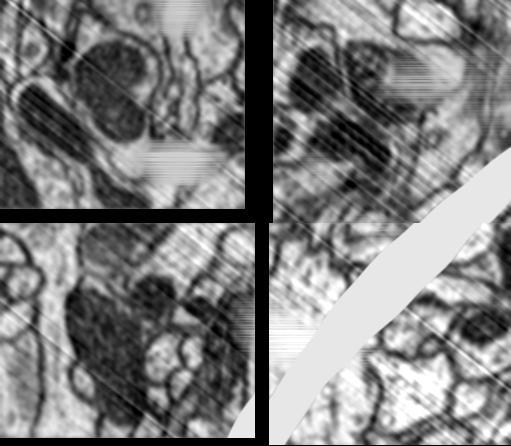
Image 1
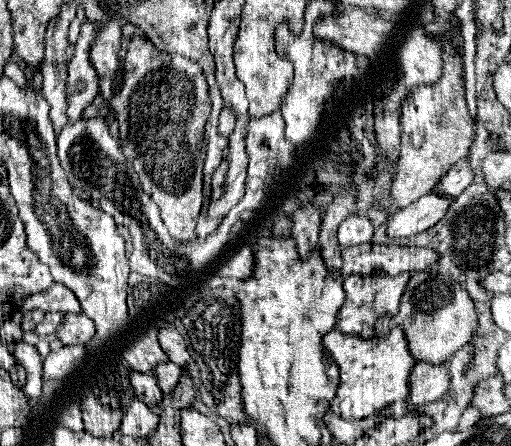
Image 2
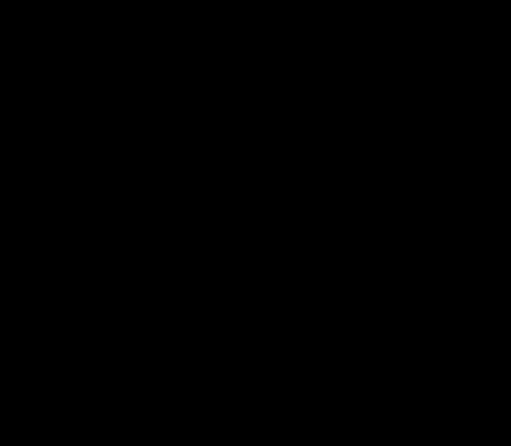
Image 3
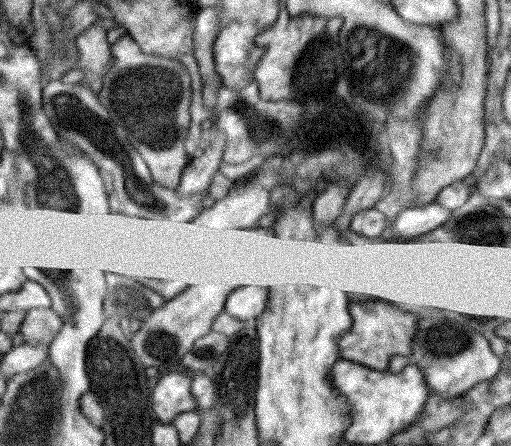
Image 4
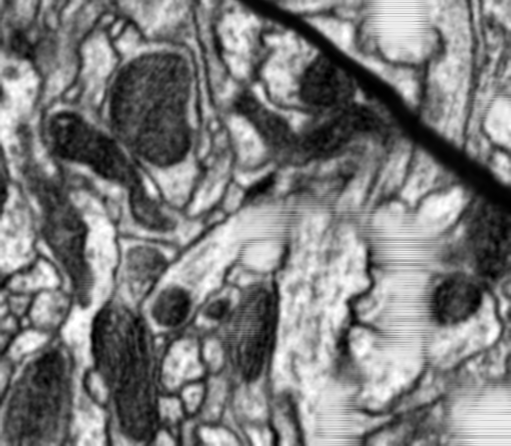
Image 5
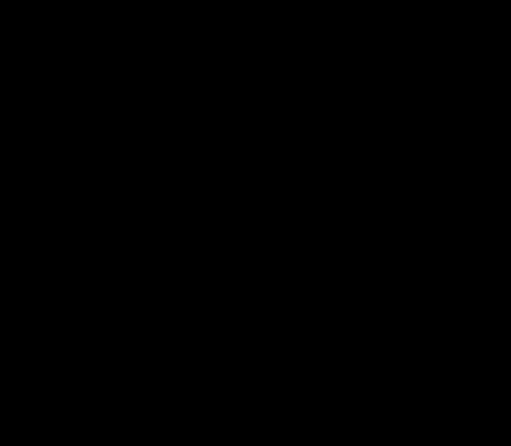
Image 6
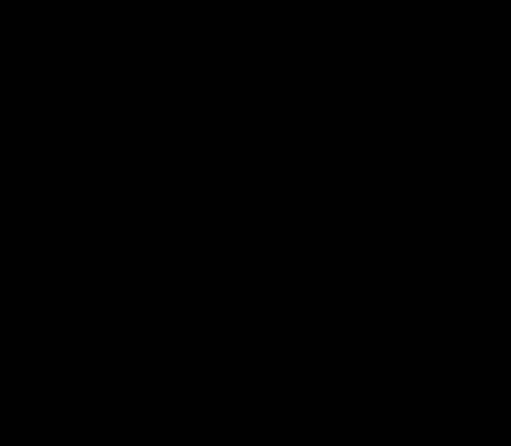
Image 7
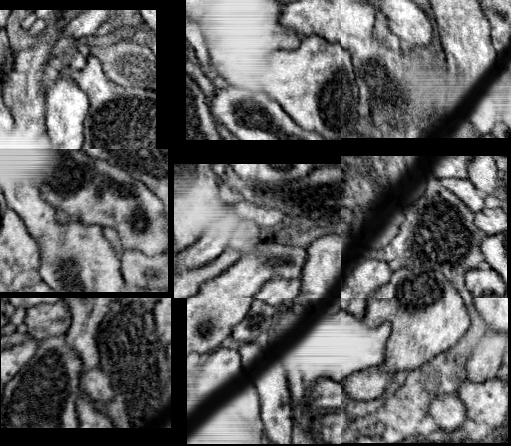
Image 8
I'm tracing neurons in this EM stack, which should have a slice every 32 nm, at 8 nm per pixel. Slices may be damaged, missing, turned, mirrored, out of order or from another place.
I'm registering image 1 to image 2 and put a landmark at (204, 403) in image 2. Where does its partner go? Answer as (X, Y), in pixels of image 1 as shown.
(209, 405)

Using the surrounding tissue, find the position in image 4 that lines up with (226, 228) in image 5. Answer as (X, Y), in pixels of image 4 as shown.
(213, 214)

